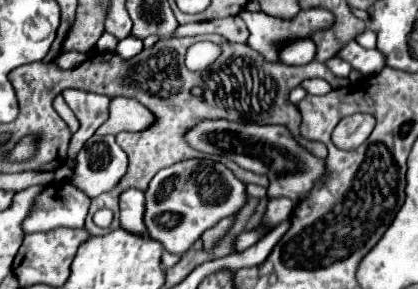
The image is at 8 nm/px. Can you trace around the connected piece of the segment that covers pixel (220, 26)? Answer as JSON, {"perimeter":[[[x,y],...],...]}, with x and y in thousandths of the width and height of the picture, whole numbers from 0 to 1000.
{"perimeter":[[[572,55],[486,76],[486,90],[471,90],[471,118],[524,118],[524,125],[543,131],[548,145],[586,145],[596,125],[591,90],[581,83],[581,69]]]}

